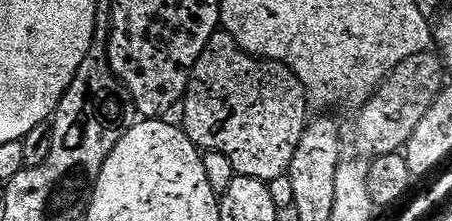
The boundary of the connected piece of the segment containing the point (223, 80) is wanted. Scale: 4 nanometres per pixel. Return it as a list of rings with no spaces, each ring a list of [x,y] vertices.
[[[224,31],[214,33],[209,41],[209,48],[197,61],[193,69],[193,78],[189,81],[189,89],[185,92],[183,128],[194,145],[212,147],[214,150],[225,153],[240,176],[257,177],[268,183],[290,172],[292,161],[296,157],[296,149],[304,139],[305,128],[311,118],[311,110],[309,111],[311,101],[307,96],[305,84],[301,82],[297,85],[301,78],[298,77],[293,81],[297,76],[296,73],[289,77],[293,72],[292,68],[285,73],[285,70],[290,67],[288,64],[284,64],[282,69],[273,69],[273,61],[259,59],[257,64],[253,65],[258,58],[251,55],[245,61],[249,54],[241,57],[245,52],[244,49],[240,48],[239,52],[233,53],[235,45],[229,45],[232,38],[230,33]]]

